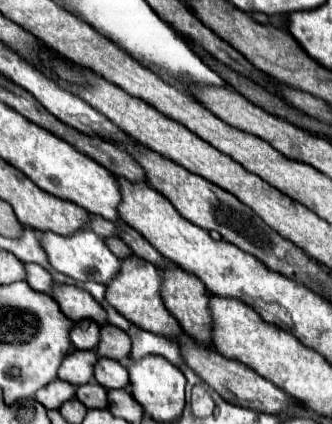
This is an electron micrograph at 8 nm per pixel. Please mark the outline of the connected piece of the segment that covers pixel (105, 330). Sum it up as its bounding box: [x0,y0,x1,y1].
[96,324,130,360]

